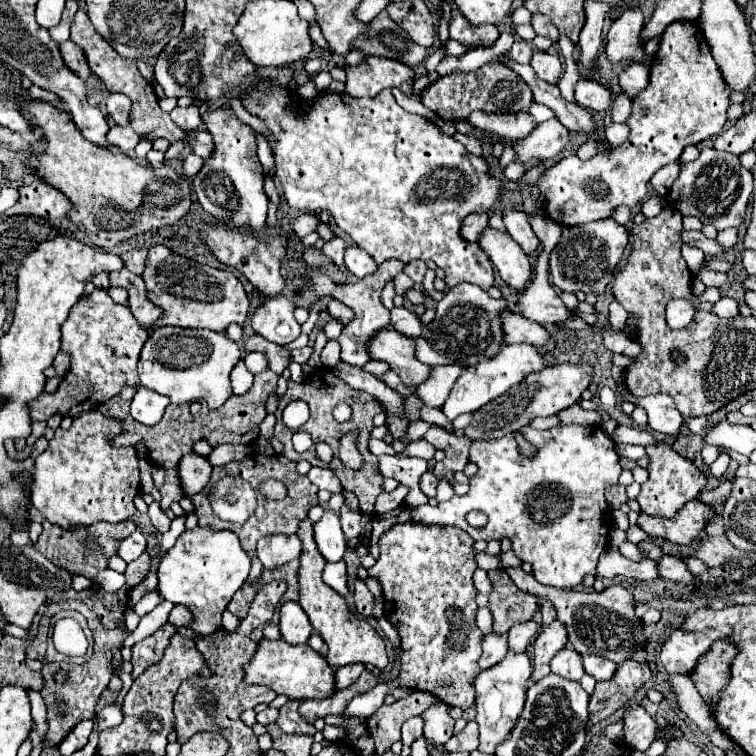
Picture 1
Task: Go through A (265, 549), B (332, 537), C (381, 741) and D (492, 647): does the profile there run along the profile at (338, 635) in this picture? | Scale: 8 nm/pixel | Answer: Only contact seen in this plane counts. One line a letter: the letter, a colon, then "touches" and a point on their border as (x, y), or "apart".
A: touches (301, 544)
B: touches (316, 545)
C: apart
D: apart

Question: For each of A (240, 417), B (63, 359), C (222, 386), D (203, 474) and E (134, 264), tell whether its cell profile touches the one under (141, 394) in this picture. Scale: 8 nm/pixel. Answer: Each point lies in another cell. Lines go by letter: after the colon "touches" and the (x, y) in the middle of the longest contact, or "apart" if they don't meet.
A: touches (137, 420)
B: apart
C: touches (156, 391)
D: apart
E: apart

